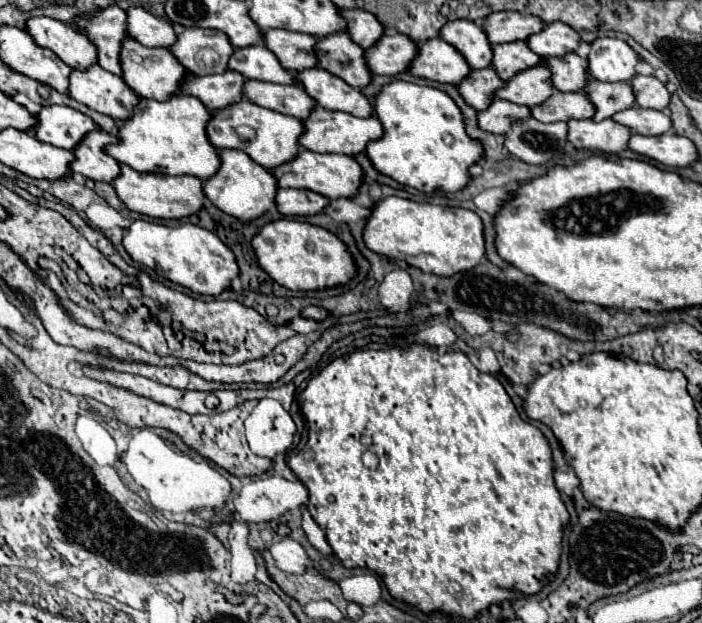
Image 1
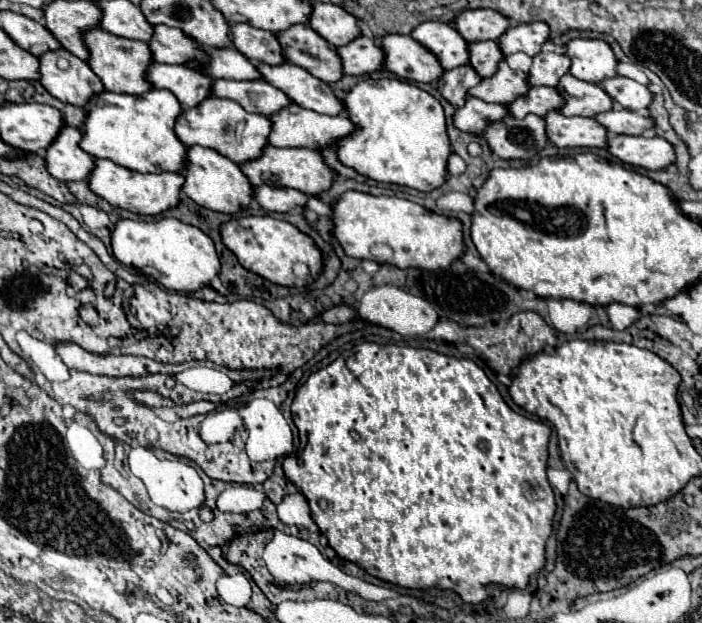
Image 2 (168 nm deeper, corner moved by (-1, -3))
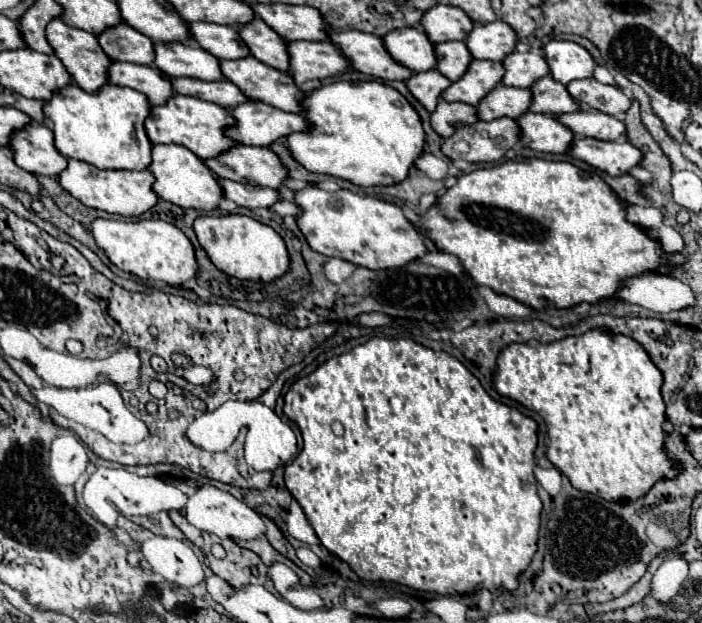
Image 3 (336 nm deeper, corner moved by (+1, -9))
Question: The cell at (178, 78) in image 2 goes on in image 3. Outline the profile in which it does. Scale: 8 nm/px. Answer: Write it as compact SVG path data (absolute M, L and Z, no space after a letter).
M112 62L108 68L108 82L116 86L128 86L136 92L144 92L152 106L164 104L174 94L170 78L154 66Z

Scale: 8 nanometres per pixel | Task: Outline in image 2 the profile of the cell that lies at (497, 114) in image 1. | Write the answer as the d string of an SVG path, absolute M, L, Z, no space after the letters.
M468 98L466 104L456 110L454 124L462 132L482 134L482 130L486 130L490 122L496 122L498 118L504 118L504 116L508 116L506 106L482 102L480 98Z

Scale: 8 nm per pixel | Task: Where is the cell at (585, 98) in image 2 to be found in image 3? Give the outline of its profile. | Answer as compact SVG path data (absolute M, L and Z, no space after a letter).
M544 76L536 80L530 86L532 92L532 104L530 112L542 112L542 114L562 114L562 112L576 112L580 108L580 102L576 102L564 84L552 80L552 76Z

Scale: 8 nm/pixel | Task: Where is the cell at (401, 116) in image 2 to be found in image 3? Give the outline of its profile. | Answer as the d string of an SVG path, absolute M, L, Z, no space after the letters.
M338 80L338 82L322 84L320 88L304 94L302 114L308 122L308 128L302 132L292 132L284 140L290 156L310 172L330 174L348 180L356 186L384 186L384 184L394 184L404 180L426 144L420 116L412 108L412 104L398 90L376 80L356 82L356 84Z

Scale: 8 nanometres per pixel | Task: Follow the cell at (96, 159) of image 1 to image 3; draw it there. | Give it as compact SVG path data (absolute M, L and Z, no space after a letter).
M28 124L28 128L12 132L8 148L20 168L32 174L58 176L66 168L66 158L56 152L52 130L44 124Z

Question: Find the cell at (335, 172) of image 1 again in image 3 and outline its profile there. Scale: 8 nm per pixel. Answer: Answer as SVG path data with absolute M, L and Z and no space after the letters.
M236 144L212 160L202 160L216 176L242 184L278 188L288 176L278 156L268 148Z

